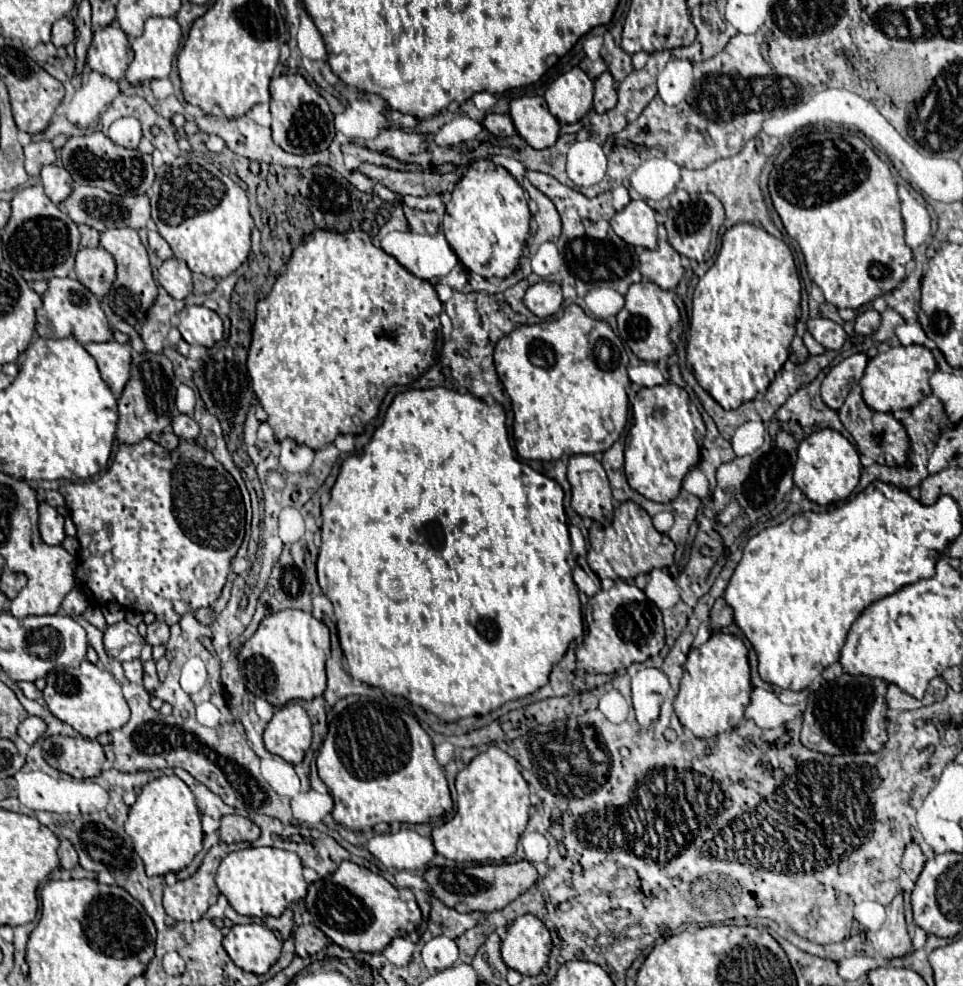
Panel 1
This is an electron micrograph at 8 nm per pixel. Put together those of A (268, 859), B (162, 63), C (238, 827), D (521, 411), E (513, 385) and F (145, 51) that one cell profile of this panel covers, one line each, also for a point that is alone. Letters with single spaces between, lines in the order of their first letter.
A
B F
C
D E

